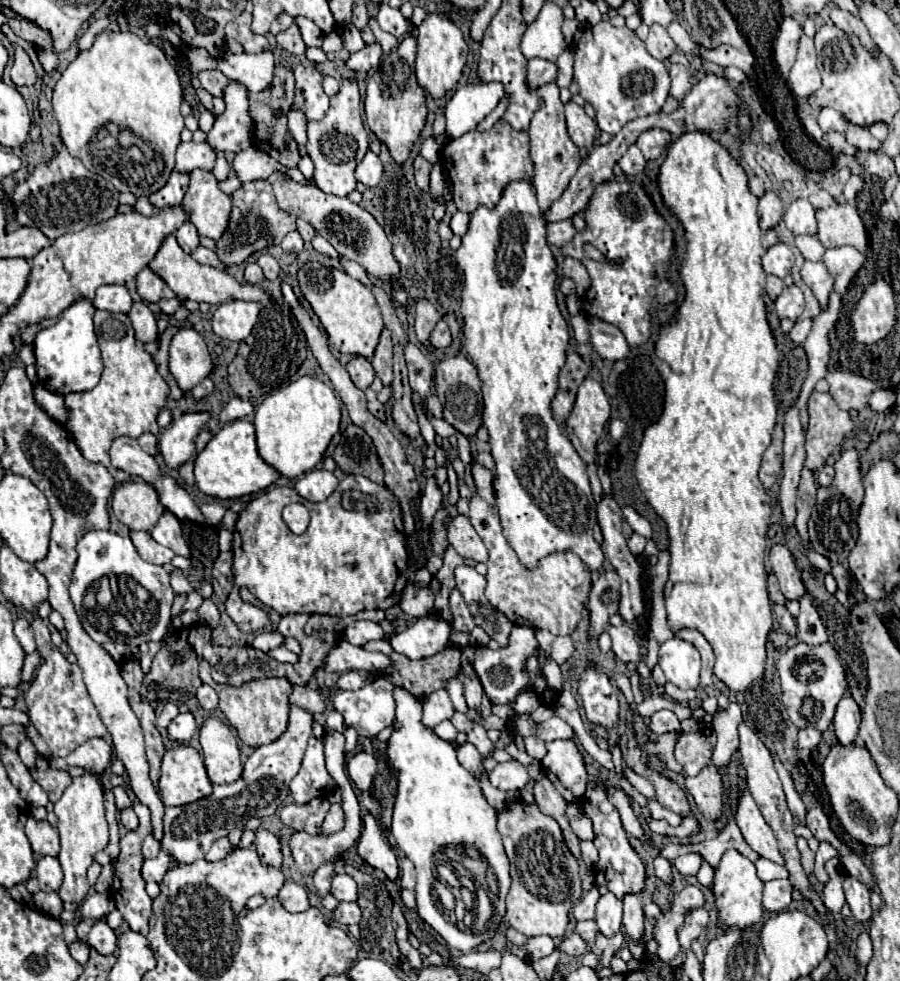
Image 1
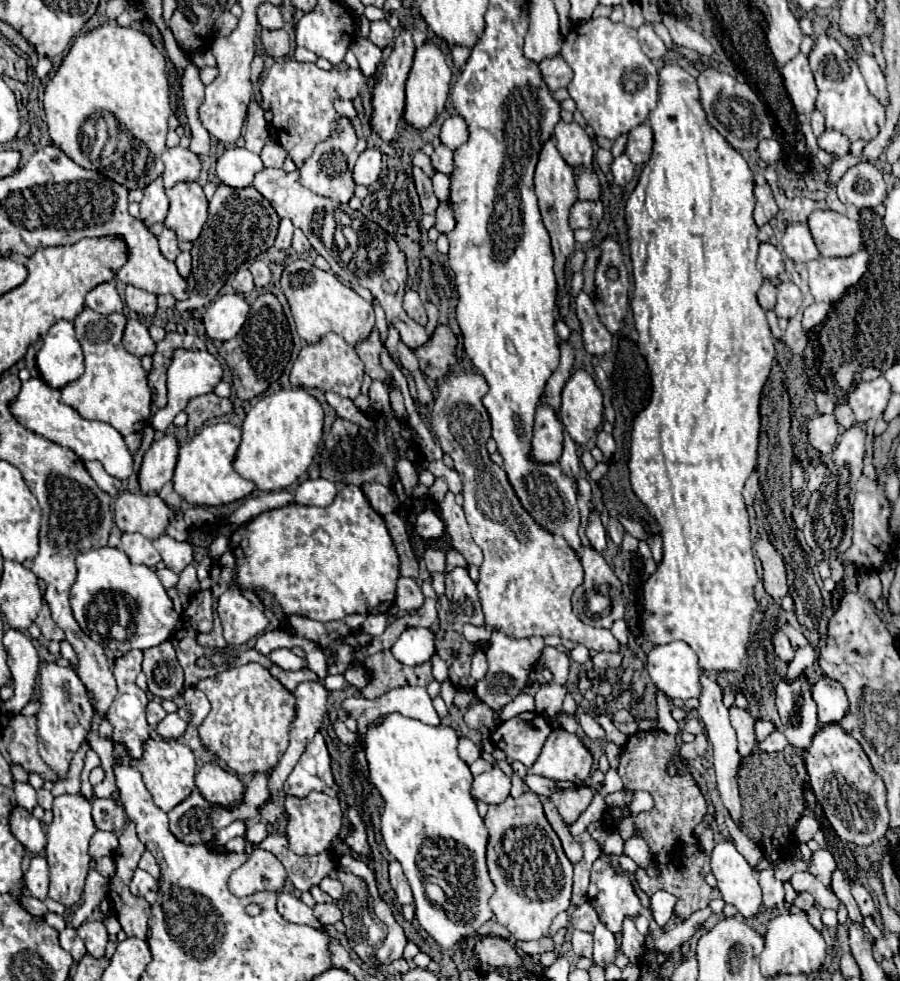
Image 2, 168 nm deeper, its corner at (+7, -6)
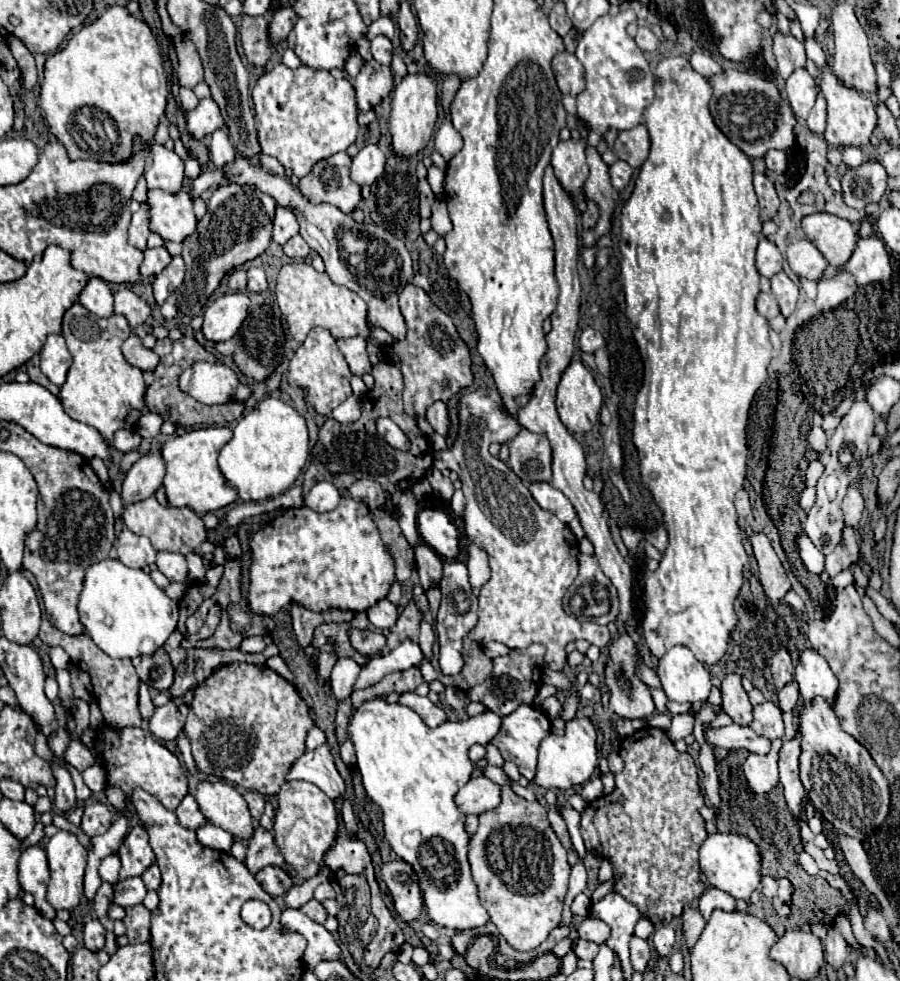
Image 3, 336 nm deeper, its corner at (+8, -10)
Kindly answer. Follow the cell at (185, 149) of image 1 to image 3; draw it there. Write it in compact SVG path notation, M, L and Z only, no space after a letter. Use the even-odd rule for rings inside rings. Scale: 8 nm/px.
M153 144L151 154L145 166L145 180L149 190L165 190L175 194L181 188L185 174L183 174L183 160L165 146Z

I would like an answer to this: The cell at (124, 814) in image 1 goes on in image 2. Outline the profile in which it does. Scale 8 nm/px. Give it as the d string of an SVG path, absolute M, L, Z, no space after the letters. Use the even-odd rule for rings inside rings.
M96 798L92 802L92 818L98 830L120 832L126 824L124 808L112 798Z

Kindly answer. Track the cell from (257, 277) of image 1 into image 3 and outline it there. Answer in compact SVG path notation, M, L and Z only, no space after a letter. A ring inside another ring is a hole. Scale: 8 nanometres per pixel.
M235 268L229 272L229 290L231 292L243 292L247 286L247 278L245 278L245 270L243 268Z

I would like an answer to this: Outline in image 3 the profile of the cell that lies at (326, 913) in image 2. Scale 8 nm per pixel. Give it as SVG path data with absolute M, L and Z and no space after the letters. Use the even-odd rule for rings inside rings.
M309 900L309 902L305 902L299 910L301 910L305 916L309 916L311 920L319 922L319 924L323 924L323 922L327 920L327 912L325 912L325 908L323 908L317 900Z

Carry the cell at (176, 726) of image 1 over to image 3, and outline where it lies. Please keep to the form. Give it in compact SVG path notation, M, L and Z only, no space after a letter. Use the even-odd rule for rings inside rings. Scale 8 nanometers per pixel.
M193 690L185 692L185 696L179 698L171 698L165 706L157 706L153 716L149 718L149 730L161 738L161 740L175 740L179 736L179 732L183 730L187 712L189 712L189 704L193 700Z

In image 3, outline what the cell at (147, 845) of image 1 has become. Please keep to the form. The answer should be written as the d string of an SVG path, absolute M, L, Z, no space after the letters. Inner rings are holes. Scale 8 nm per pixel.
M155 864L149 866L141 878L143 878L147 890L157 890L161 886L161 872L159 872L159 868Z

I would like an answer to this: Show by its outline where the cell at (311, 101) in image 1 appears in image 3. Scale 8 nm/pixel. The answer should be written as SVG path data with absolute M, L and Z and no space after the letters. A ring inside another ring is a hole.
M283 64L267 70L253 88L253 102L255 102L255 116L261 126L261 148L263 154L277 158L285 168L291 168L295 176L303 178L311 172L311 168L341 150L347 150L357 138L357 106L355 106L355 92L347 78L333 78L327 70L313 70L309 66L299 66L291 70Z

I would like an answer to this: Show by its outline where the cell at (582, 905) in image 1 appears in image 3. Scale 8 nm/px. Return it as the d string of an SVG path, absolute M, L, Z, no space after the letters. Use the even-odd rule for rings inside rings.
M587 916L579 924L577 932L579 932L579 938L591 940L595 944L605 944L607 938L609 938L609 926L603 920L597 920L597 918L591 918L591 916Z

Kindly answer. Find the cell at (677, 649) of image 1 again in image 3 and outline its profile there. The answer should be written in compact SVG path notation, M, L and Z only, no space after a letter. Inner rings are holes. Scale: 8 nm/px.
M673 646L657 664L663 690L675 702L705 702L711 692L711 676L693 652L685 646Z

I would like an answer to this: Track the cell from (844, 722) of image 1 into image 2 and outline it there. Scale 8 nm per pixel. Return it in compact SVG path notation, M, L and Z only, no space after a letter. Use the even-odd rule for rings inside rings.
M824 676L822 680L814 684L812 696L814 696L814 702L818 704L820 726L836 724L846 716L848 698L846 698L844 688L836 680L830 680L828 676Z

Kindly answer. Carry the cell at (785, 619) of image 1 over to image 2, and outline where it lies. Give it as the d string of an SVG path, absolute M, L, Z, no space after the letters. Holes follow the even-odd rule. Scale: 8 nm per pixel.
M778 630L778 632L772 636L772 642L774 642L776 654L778 654L784 662L790 662L790 660L794 658L794 648L792 648L788 636L786 636L782 630Z

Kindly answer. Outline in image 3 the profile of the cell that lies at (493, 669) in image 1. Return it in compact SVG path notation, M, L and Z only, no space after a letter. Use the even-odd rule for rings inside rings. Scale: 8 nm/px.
M531 644L523 650L511 650L507 656L499 656L493 660L493 672L489 678L485 678L479 686L473 686L467 690L469 700L485 704L491 712L499 716L511 714L521 704L533 704L535 694L541 686L541 672L543 672L543 656L545 648L541 644Z

